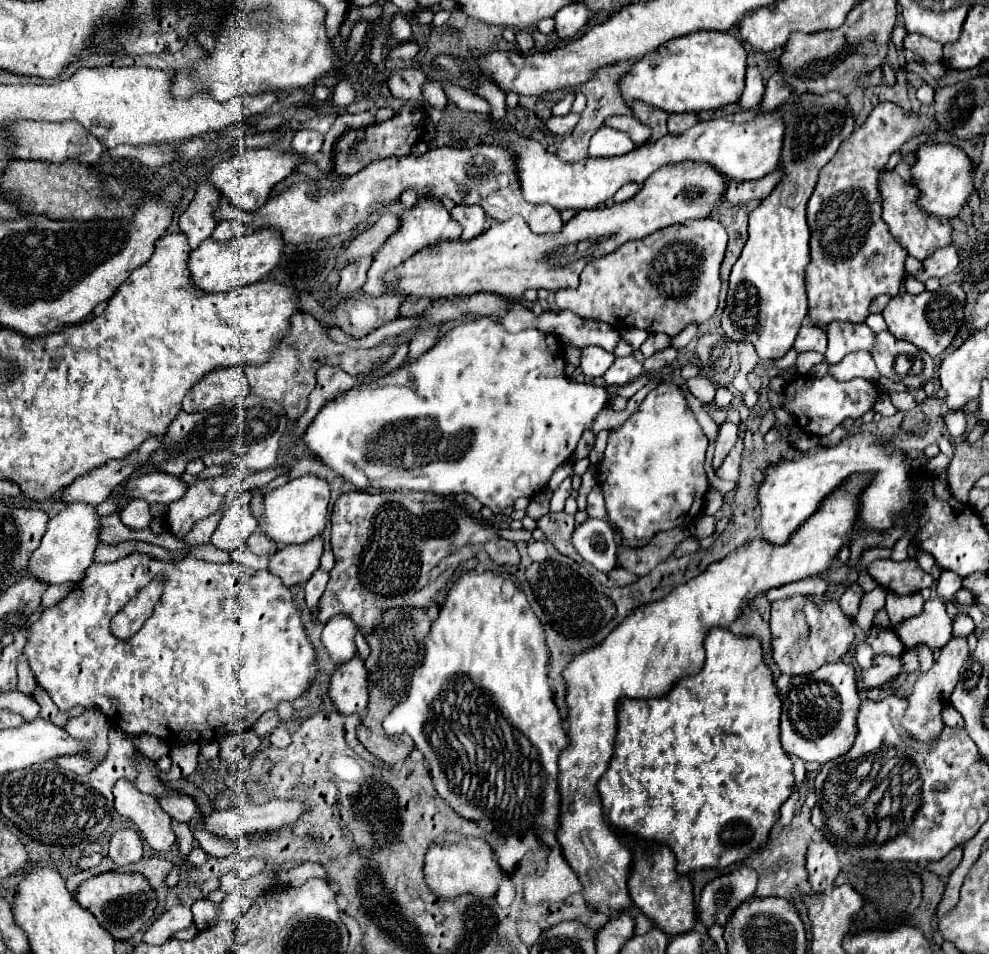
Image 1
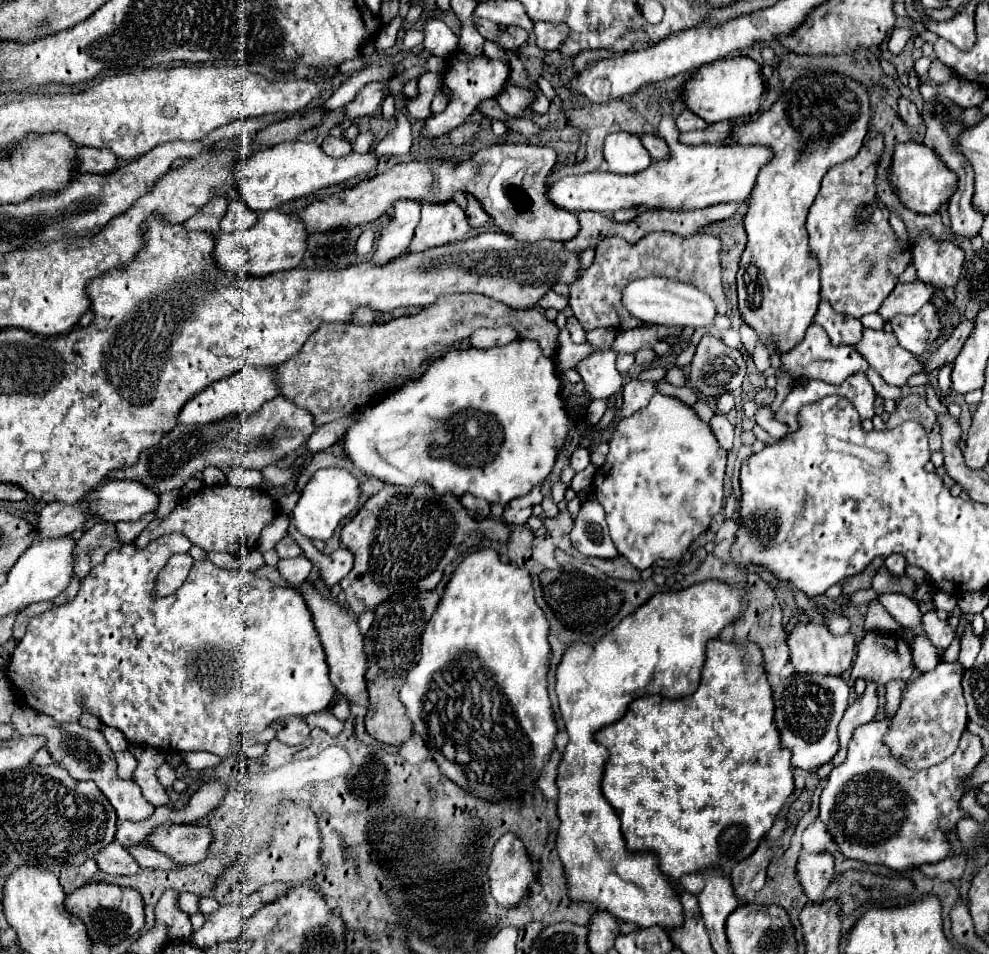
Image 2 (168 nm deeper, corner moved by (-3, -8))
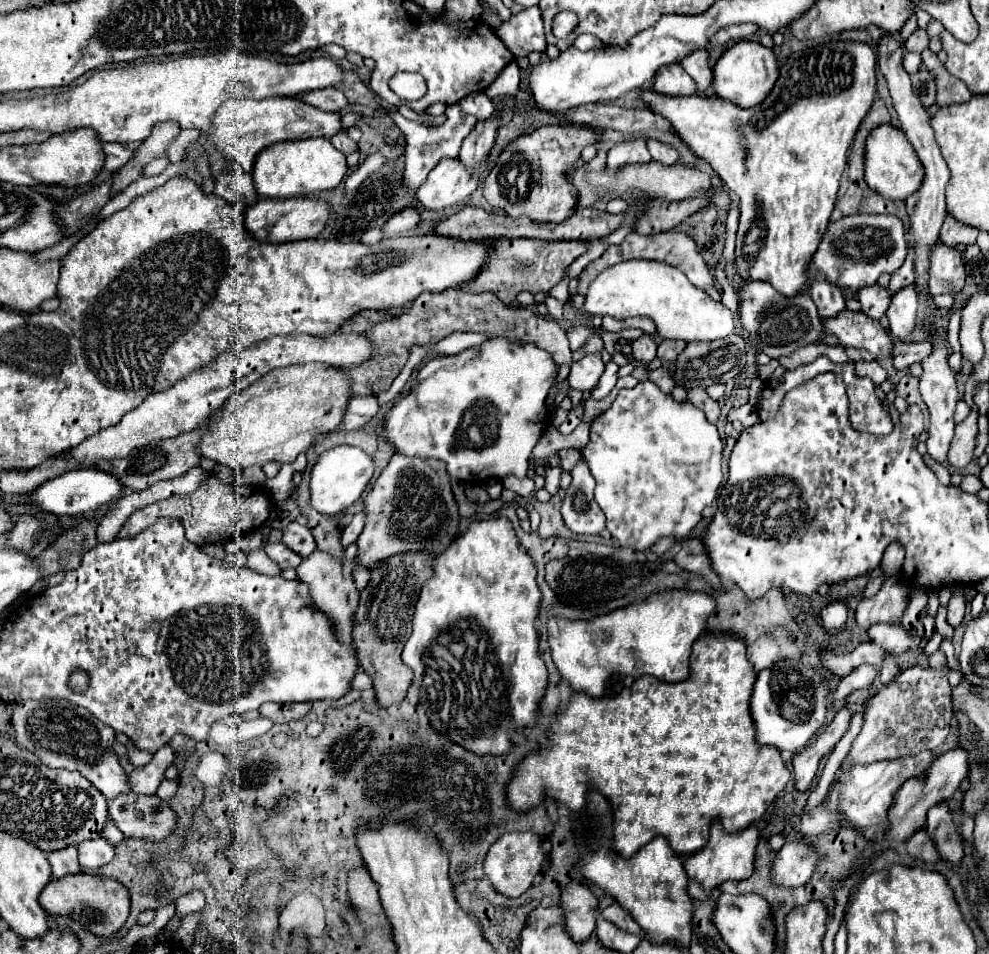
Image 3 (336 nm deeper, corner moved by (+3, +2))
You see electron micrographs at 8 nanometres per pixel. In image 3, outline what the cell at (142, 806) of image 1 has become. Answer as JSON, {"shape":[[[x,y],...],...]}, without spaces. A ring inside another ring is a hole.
{"shape":[[[68,699],[24,701],[14,705],[12,727],[14,743],[38,755],[46,767],[78,771],[94,787],[98,787],[106,799],[130,791],[130,787],[126,785],[126,773],[120,767],[116,753],[112,751],[114,731],[94,719],[94,715],[84,707],[72,705]]]}

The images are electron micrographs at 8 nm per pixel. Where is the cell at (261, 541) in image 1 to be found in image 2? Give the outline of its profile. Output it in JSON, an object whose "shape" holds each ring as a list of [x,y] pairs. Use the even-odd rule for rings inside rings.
{"shape":[[[286,535],[280,543],[276,543],[276,553],[278,553],[278,557],[280,559],[288,559],[288,557],[296,557],[296,555],[300,555],[302,553],[302,549],[298,547],[298,543],[290,537],[290,535]]]}

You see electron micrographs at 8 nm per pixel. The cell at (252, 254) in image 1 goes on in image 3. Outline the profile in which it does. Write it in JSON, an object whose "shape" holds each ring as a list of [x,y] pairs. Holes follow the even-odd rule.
{"shape":[[[296,197],[296,199],[258,199],[246,209],[246,229],[258,239],[268,243],[286,243],[298,239],[314,239],[322,233],[330,215],[330,203],[322,199]]]}

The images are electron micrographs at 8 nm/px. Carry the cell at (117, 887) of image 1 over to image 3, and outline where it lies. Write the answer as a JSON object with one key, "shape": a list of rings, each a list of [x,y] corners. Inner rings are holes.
{"shape":[[[66,875],[62,879],[52,879],[44,885],[38,895],[38,903],[52,915],[68,915],[74,921],[80,921],[98,937],[112,937],[122,929],[130,911],[130,893],[118,881],[110,881],[98,875]]]}

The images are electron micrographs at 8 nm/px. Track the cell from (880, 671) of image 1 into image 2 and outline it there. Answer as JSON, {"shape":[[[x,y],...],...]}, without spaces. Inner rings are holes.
{"shape":[[[866,679],[866,691],[856,699],[854,705],[848,707],[848,711],[844,713],[840,725],[838,725],[838,737],[840,737],[840,751],[836,753],[836,759],[832,761],[832,765],[824,765],[818,769],[818,777],[826,779],[830,775],[830,771],[838,765],[844,763],[846,753],[848,753],[848,743],[852,739],[852,731],[862,725],[868,723],[876,717],[878,711],[878,683],[872,679]]]}

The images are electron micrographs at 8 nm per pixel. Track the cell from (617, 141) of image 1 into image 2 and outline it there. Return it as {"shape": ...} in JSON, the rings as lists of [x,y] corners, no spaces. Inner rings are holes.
{"shape":[[[618,131],[606,137],[604,161],[608,163],[608,171],[616,171],[616,173],[636,173],[646,169],[652,163],[640,139],[624,131]]]}

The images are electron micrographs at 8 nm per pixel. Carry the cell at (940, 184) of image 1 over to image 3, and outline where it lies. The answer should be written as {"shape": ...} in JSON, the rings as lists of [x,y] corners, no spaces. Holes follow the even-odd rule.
{"shape":[[[878,125],[876,129],[870,131],[866,139],[864,175],[870,189],[874,189],[878,195],[886,199],[906,199],[910,193],[914,193],[922,185],[924,167],[920,159],[916,157],[910,141],[900,129],[892,125]]]}

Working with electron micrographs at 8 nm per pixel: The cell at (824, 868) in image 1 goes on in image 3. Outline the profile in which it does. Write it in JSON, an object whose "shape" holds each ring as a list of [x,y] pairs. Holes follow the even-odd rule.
{"shape":[[[786,841],[776,853],[770,879],[782,887],[802,887],[814,873],[818,855],[810,845],[800,841]]]}

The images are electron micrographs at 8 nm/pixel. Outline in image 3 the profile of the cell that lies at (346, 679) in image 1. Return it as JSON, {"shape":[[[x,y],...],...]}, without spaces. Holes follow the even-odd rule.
{"shape":[[[314,551],[310,557],[302,561],[302,565],[296,571],[298,571],[298,579],[310,585],[310,595],[314,599],[314,605],[334,621],[338,639],[344,643],[350,643],[352,641],[350,625],[352,625],[352,615],[358,607],[358,589],[352,577],[344,577],[342,561],[326,551]]]}

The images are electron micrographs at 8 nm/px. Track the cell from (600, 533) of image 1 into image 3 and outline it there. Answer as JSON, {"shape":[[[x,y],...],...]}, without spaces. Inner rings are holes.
{"shape":[[[584,457],[574,465],[570,475],[572,483],[562,501],[564,523],[578,535],[598,535],[604,529],[604,517],[594,501],[594,477]]]}

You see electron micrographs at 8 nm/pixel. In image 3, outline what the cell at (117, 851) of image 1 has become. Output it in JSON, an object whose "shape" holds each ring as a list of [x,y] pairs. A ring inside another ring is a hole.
{"shape":[[[102,837],[92,841],[82,841],[78,845],[78,859],[84,869],[98,869],[106,865],[112,857],[114,857],[114,847]]]}

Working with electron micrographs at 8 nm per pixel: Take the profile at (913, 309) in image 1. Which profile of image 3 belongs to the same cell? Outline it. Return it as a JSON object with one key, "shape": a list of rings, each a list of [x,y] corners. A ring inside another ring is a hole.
{"shape":[[[908,285],[892,295],[892,303],[886,311],[890,321],[890,333],[898,339],[906,339],[914,325],[916,325],[916,307],[918,307],[918,293],[914,285]]]}

